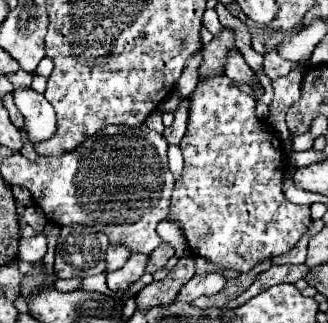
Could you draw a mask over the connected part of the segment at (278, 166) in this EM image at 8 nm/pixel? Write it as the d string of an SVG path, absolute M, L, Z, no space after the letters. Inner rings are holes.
M225 74L203 80L191 94L189 126L179 144L185 158L185 170L183 178L175 182L169 216L181 222L193 254L215 262L223 270L249 272L255 264L289 252L311 224L309 206L291 204L283 194L283 148L255 116L255 106L255 98L233 86Z

